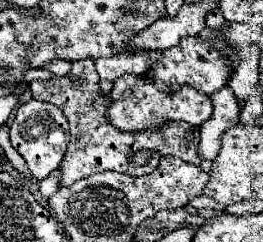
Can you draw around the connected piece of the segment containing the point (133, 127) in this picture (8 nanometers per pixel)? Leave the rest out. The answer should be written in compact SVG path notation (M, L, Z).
M125 74L115 82L115 86L111 90L111 100L113 102L107 112L109 120L113 122L113 126L117 126L123 132L159 128L161 122L169 122L169 120L185 120L193 126L201 126L213 114L209 96L197 92L195 88L183 86L177 94L163 94L161 96L161 92L155 88L155 84L151 80L147 80L145 76L131 76L131 74Z

